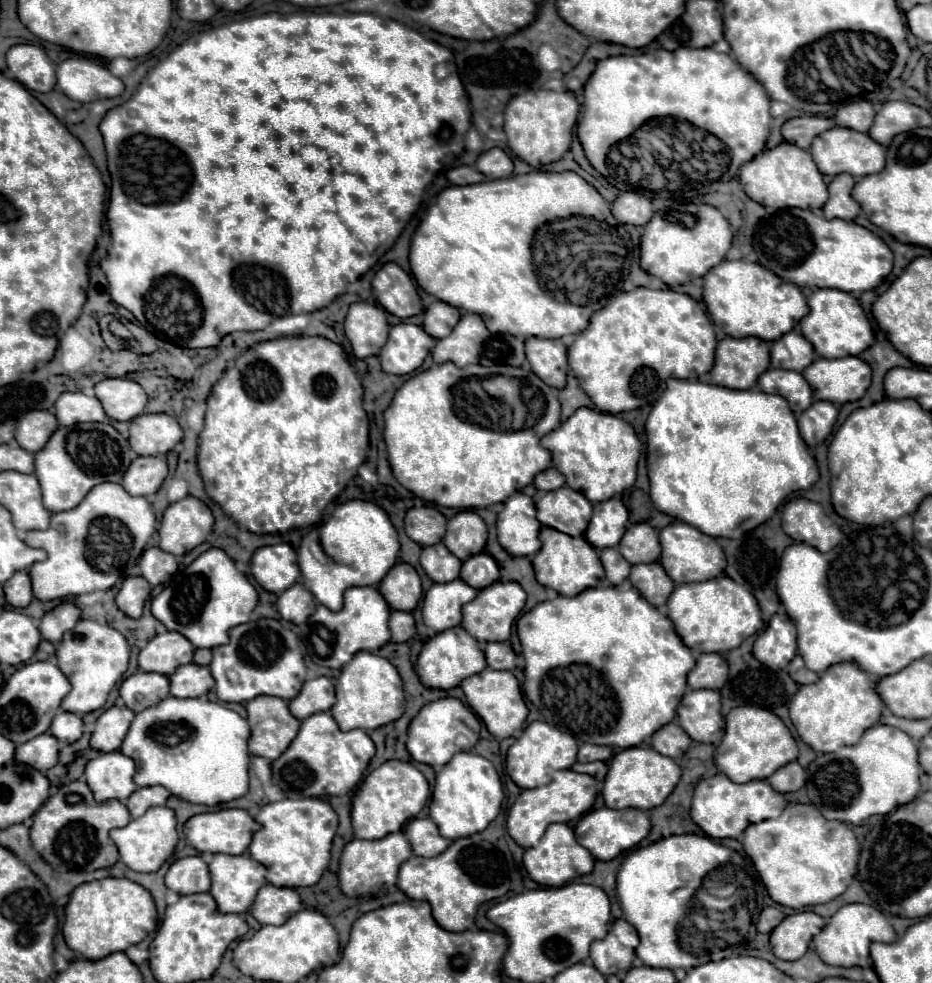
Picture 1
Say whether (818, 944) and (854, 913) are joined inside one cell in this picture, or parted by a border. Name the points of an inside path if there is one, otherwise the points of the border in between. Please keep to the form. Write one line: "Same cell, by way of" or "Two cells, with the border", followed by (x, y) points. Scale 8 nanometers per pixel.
Same cell, by way of (830, 931)

